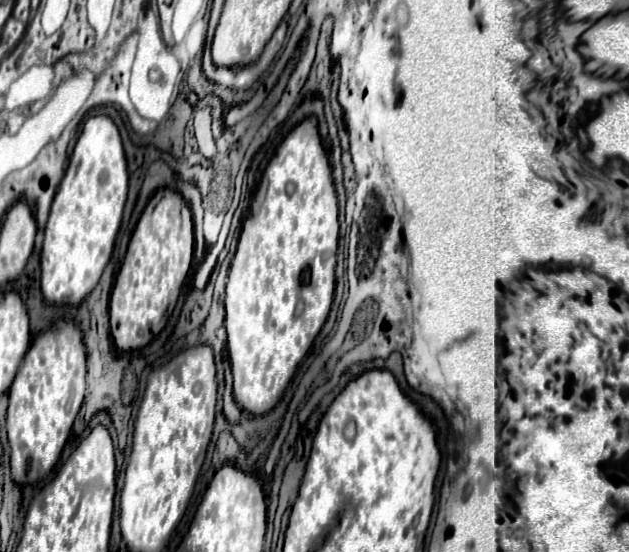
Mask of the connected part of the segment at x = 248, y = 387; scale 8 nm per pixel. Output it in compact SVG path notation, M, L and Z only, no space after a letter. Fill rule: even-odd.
M309 115L287 133L267 163L254 190L227 275L225 329L233 367L233 395L249 413L263 415L275 407L329 315L335 289L335 257L339 239L337 213L339 209L331 167L321 145L317 119Z

